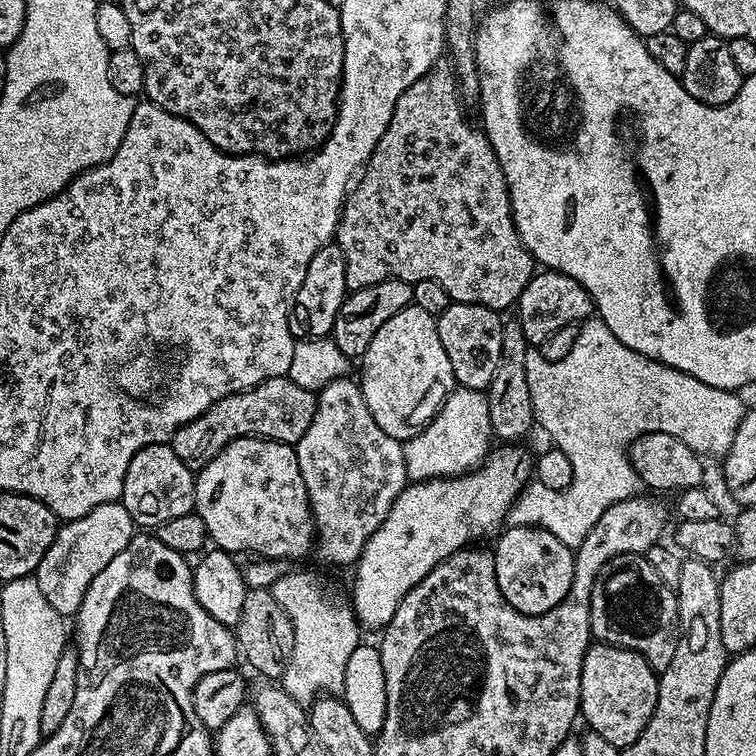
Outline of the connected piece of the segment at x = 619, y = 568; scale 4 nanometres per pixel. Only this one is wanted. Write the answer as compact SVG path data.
M628 552L625 556L610 558L596 575L588 611L592 636L599 643L637 652L657 673L670 666L680 626L676 594L662 582L662 578L658 578L647 555Z

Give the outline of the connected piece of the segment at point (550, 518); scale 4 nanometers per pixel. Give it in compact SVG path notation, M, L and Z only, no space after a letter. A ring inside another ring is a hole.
M589 318L579 325L580 333L578 338L574 338L574 347L570 350L570 354L566 354L566 358L561 360L537 361L529 367L528 385L530 386L530 402L532 403L532 414L537 425L540 424L548 431L548 436L552 439L551 443L566 454L566 458L570 458L570 466L574 470L574 478L570 482L570 486L566 486L566 490L561 492L546 492L543 490L525 490L520 493L520 497L512 503L511 510L508 511L506 521L508 528L544 528L550 534L554 534L554 538L558 538L568 548L575 550L580 543L586 538L586 534L590 534L590 530L594 526L594 522L598 522L598 518L602 518L602 514L610 506L614 506L623 500L630 500L637 495L638 489L641 487L640 479L637 478L632 470L632 461L626 449L642 434L647 432L665 432L674 438L678 438L682 442L686 442L686 446L690 446L698 454L704 452L713 452L717 458L723 458L728 455L730 446L736 437L738 426L742 422L746 411L746 404L739 400L736 392L727 392L726 390L718 390L714 386L706 386L706 382L698 382L698 378L694 378L690 374L682 374L682 370L674 370L670 366L666 366L657 360L651 360L648 356L638 354L638 350L630 350L630 346L626 346L622 342L618 342L618 338L614 338L614 334L610 330L610 326L606 326L604 321L599 318Z

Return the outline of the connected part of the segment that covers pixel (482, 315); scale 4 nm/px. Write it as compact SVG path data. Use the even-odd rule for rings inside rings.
M452 302L442 315L436 317L436 325L438 338L442 338L442 346L446 346L446 358L450 358L457 385L461 388L487 389L502 354L504 320L501 313L486 306Z

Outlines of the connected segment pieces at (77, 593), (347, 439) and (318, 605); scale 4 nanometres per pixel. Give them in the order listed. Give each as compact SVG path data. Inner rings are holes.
M113 502L98 506L90 510L90 514L57 527L54 542L50 550L46 550L42 562L38 562L34 575L46 602L50 602L60 616L75 617L82 606L82 598L86 598L90 582L94 582L94 578L98 578L98 574L110 566L114 554L120 552L120 524L131 525L132 519L122 502Z
M350 379L330 381L319 389L314 422L294 446L298 466L302 470L302 482L306 482L308 504L312 507L314 554L316 552L317 558L324 564L348 566L355 565L360 559L366 542L374 530L378 530L398 494L409 483L403 443L390 438L390 434L386 434L386 430L374 422L374 414L370 414L370 406L366 406L366 398L362 398L359 383Z
M292 570L285 571L282 578L278 578L278 582L274 582L274 586L271 589L274 594L274 598L278 602L278 606L282 606L282 610L286 610L286 614L290 618L290 622L294 626L294 654L290 654L290 662L286 666L282 677L282 687L286 694L290 698L294 699L303 706L311 705L317 697L321 694L340 694L344 691L344 679L346 678L346 662L350 659L350 654L354 654L354 650L362 643L362 633L361 625L358 623L351 607L346 603L345 597L344 600L340 596L336 596L336 592L327 584L324 580L319 580L312 572L292 572Z

